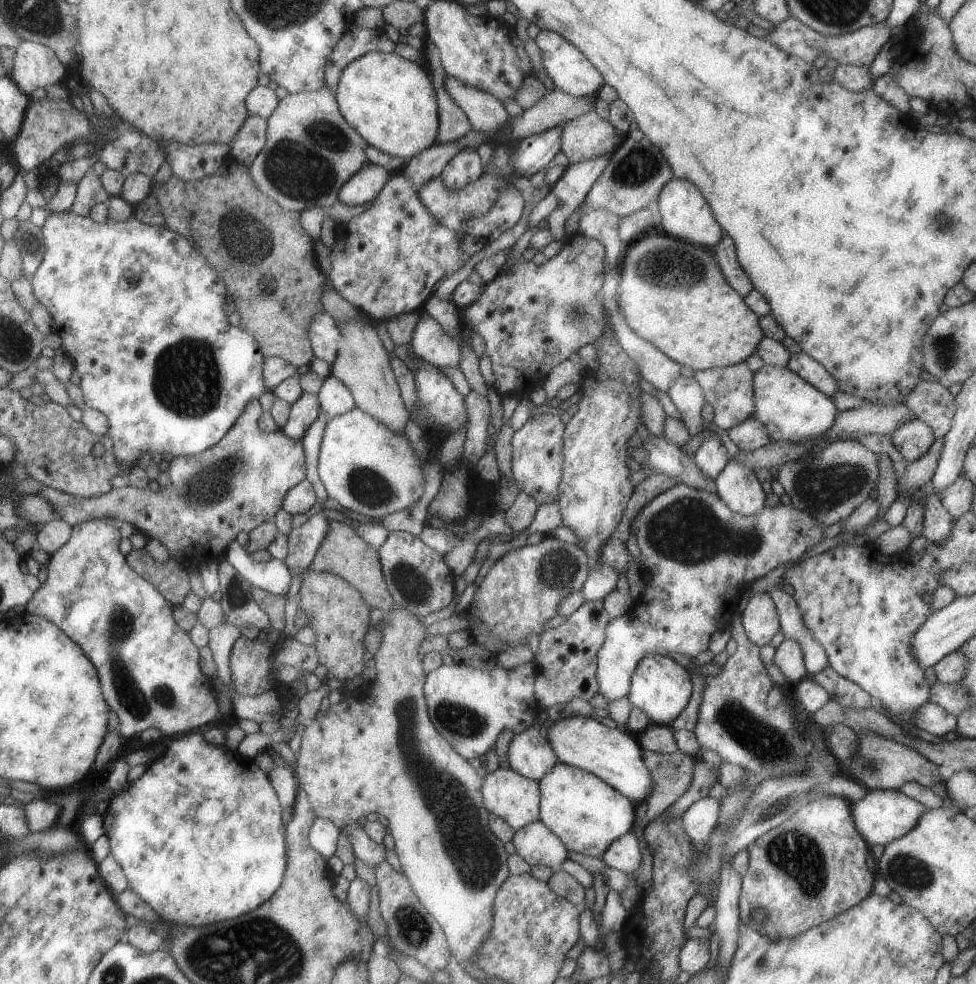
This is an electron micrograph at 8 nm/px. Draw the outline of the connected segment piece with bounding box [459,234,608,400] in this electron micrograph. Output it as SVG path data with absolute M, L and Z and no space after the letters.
M575 234L567 237L567 241L562 243L562 248L557 254L548 258L543 264L538 266L533 265L530 261L523 261L520 257L510 266L510 271L505 274L497 275L490 283L486 283L482 286L481 294L479 298L476 298L467 308L460 310L461 322L463 326L467 325L472 333L480 334L483 338L485 347L484 351L490 358L492 373L494 376L493 389L496 391L497 396L514 396L518 400L528 398L530 392L533 389L539 387L540 381L544 381L549 370L556 364L563 362L563 360L574 359L577 350L585 344L592 344L598 339L602 338L602 335L608 330L608 324L606 323L606 312L602 305L601 284L603 284L604 268L602 262L604 261L604 248L595 239L583 236L581 234Z

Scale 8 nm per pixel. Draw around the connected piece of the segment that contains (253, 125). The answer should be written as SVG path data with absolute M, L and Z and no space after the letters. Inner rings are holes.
M247 115L243 124L238 128L236 136L229 143L229 155L247 167L263 148L265 141L266 118Z

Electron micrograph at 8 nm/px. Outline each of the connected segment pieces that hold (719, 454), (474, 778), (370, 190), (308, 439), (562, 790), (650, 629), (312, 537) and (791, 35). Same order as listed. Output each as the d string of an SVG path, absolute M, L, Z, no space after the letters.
M711 430L705 434L703 443L692 456L695 466L709 481L714 481L727 462L727 452L719 437Z
M397 606L385 613L385 618L388 621L386 625L380 629L382 634L379 648L368 659L368 662L376 670L376 677L369 684L361 684L356 689L347 690L344 692L343 699L333 706L329 706L327 714L320 716L315 715L319 719L312 719L305 722L304 730L302 731L300 747L295 753L296 762L294 774L299 786L304 790L304 793L309 799L309 804L312 806L312 811L315 817L321 817L332 822L339 830L343 829L349 823L355 823L357 818L361 816L374 818L376 815L387 818L387 832L394 839L394 852L400 862L403 875L406 876L408 883L411 885L415 896L421 901L425 910L441 925L442 931L446 936L446 941L451 954L453 954L457 964L462 967L462 962L468 960L473 962L472 956L480 947L482 940L490 933L492 923L492 902L496 890L501 886L501 883L510 875L508 866L506 865L507 853L503 849L503 843L491 832L488 827L489 811L483 804L482 794L480 791L483 779L475 769L473 769L467 761L460 757L459 754L453 752L453 748L440 737L440 734L431 724L426 700L423 692L425 673L422 669L422 655L417 649L419 644L426 634L426 630L420 622L417 621L416 615L411 614L408 610L399 609Z
M363 163L351 178L340 186L338 200L344 205L361 206L371 202L377 193L385 186L391 173L382 166L373 163Z
M323 412L317 415L300 440L306 458L306 478L311 483L316 498L325 500L328 496L317 472L318 454L326 423L331 417Z
M557 762L537 782L540 794L540 821L559 837L568 851L601 858L602 852L605 852L615 838L633 830L635 804L594 774Z
M683 483L655 495L628 522L628 532L635 537L642 557L646 589L629 612L610 618L605 625L604 639L596 652L598 693L608 701L627 697L631 673L637 662L649 653L669 656L679 653L691 658L706 651L711 634L729 627L730 618L738 612L740 597L747 586L775 567L793 563L819 549L825 540L825 528L807 512L780 501L776 506L763 505L756 513L742 515L725 505L716 492Z
M323 510L312 514L302 525L292 528L286 539L288 542L288 553L284 558L285 566L291 573L291 582L287 594L285 594L285 626L281 629L281 634L285 637L293 638L298 631L294 625L294 616L297 611L297 598L302 577L305 570L310 566L315 551L328 529L328 522Z
M788 16L773 27L774 30L763 39L772 42L787 54L798 56L808 63L813 63L817 55L827 55L828 58L839 61L839 64L867 66L875 58L883 43L889 41L889 36L891 35L890 26L885 21L873 23L868 27L861 27L855 32L839 36L823 36L802 22L799 22L797 18L791 16Z

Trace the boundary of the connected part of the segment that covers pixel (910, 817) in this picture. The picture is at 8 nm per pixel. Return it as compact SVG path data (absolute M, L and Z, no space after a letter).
M866 789L860 800L850 802L850 813L854 829L871 845L883 845L899 838L918 821L919 815L926 809L916 800L905 796L901 791L891 789Z

